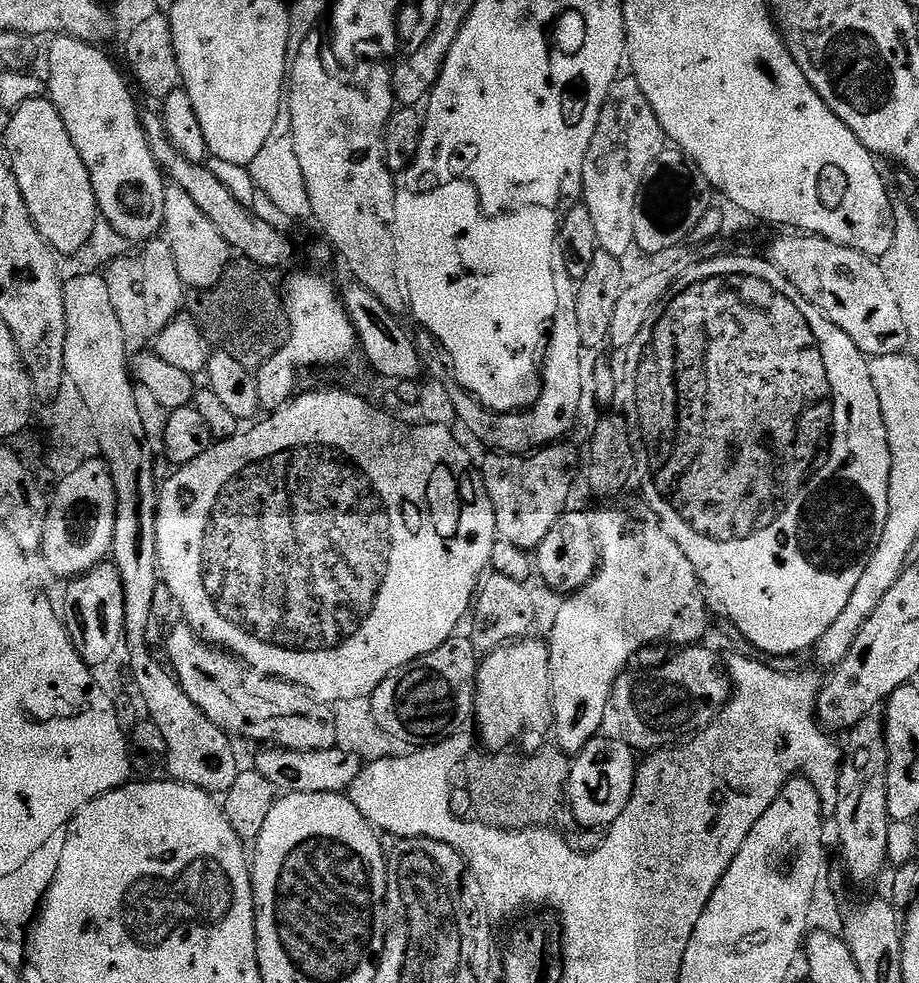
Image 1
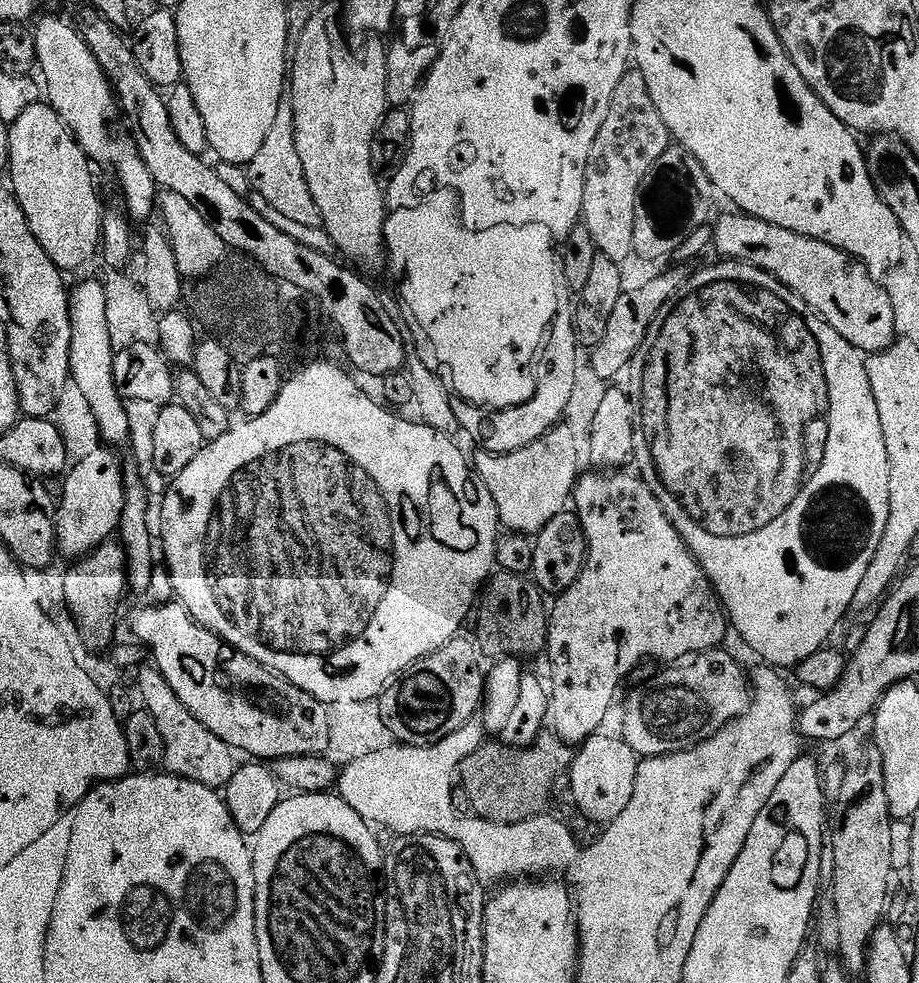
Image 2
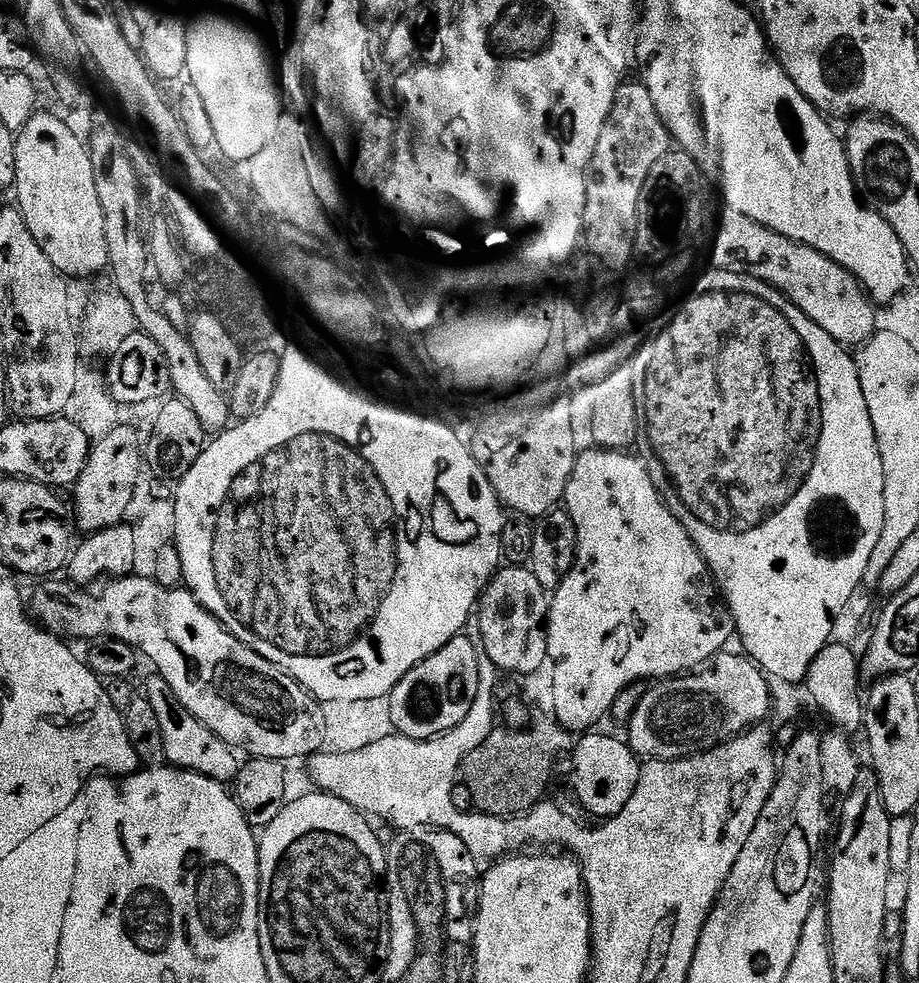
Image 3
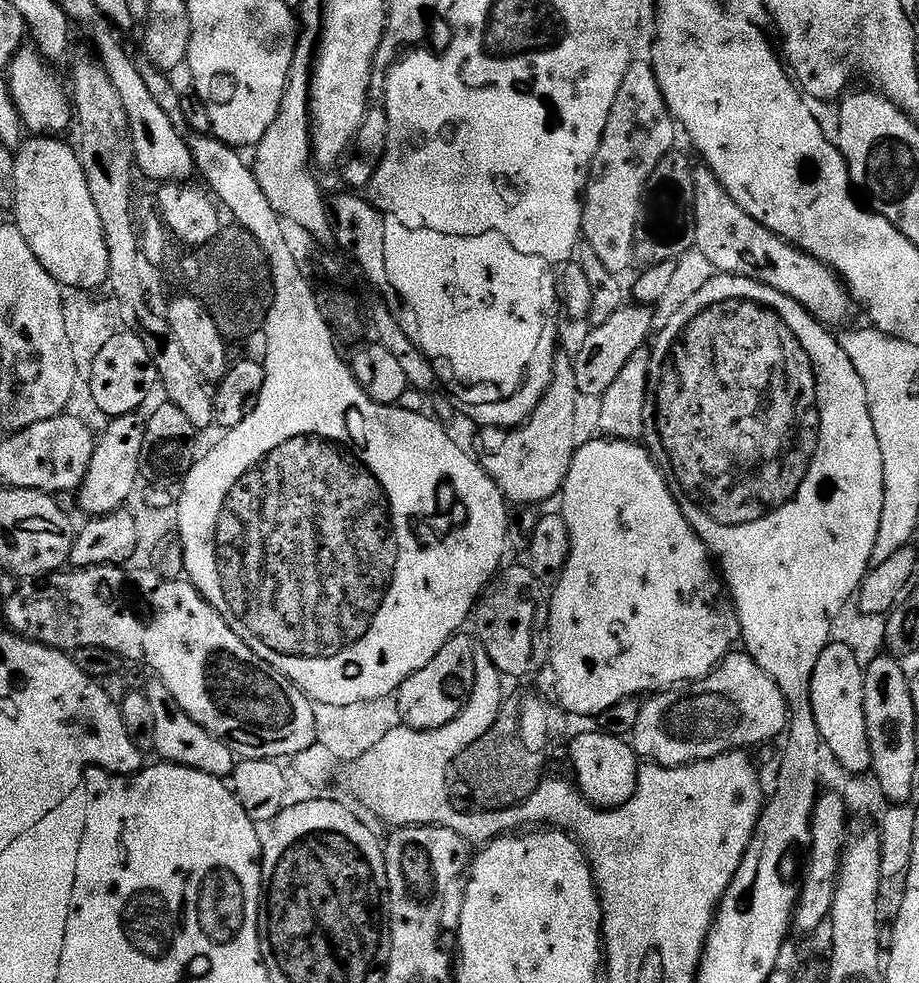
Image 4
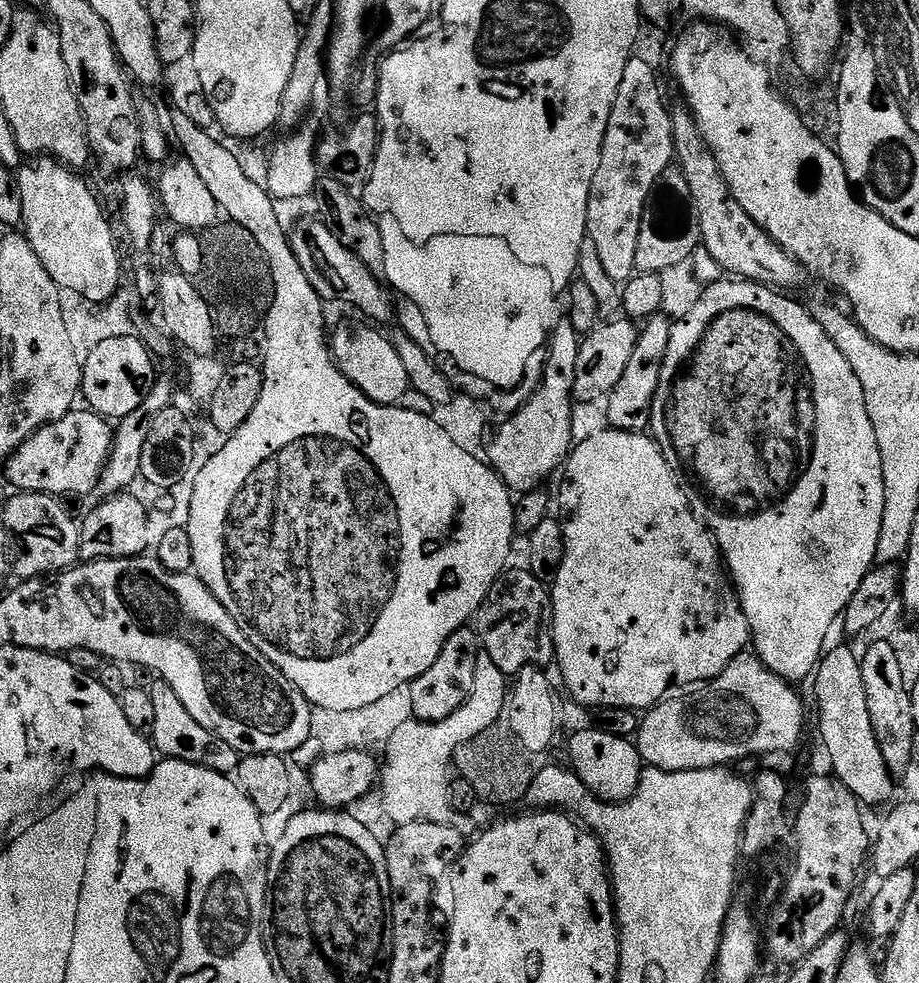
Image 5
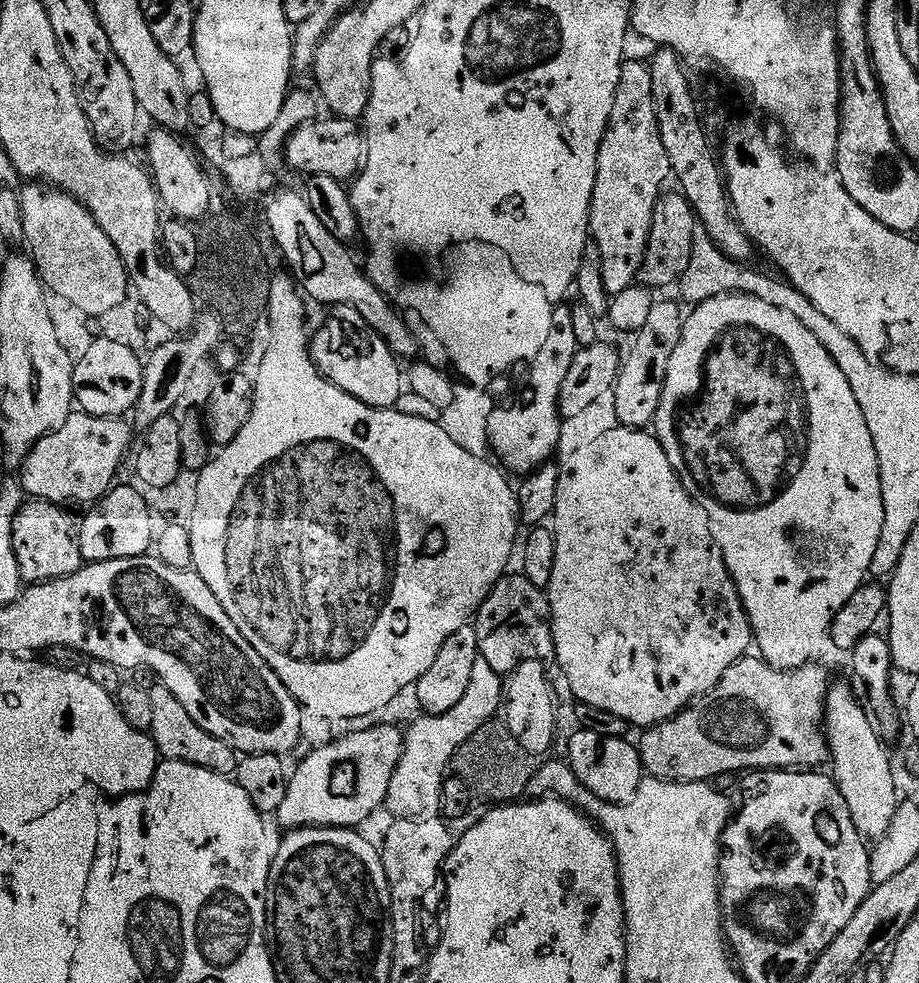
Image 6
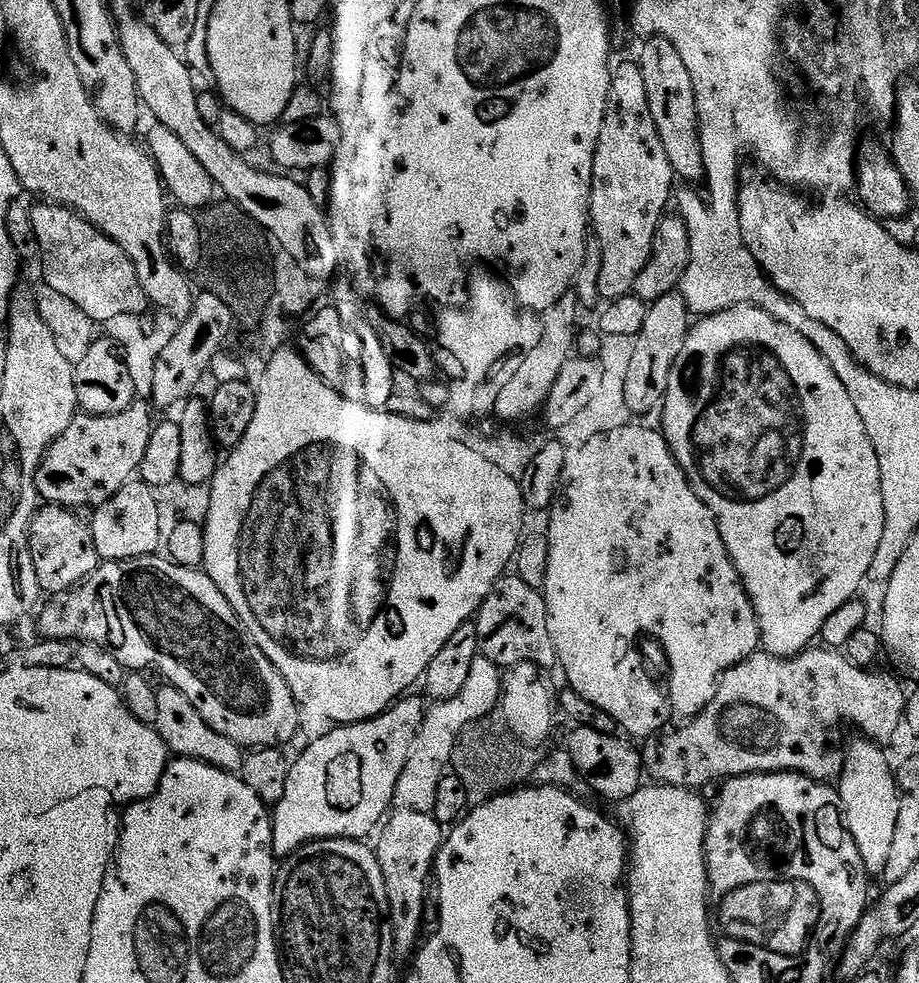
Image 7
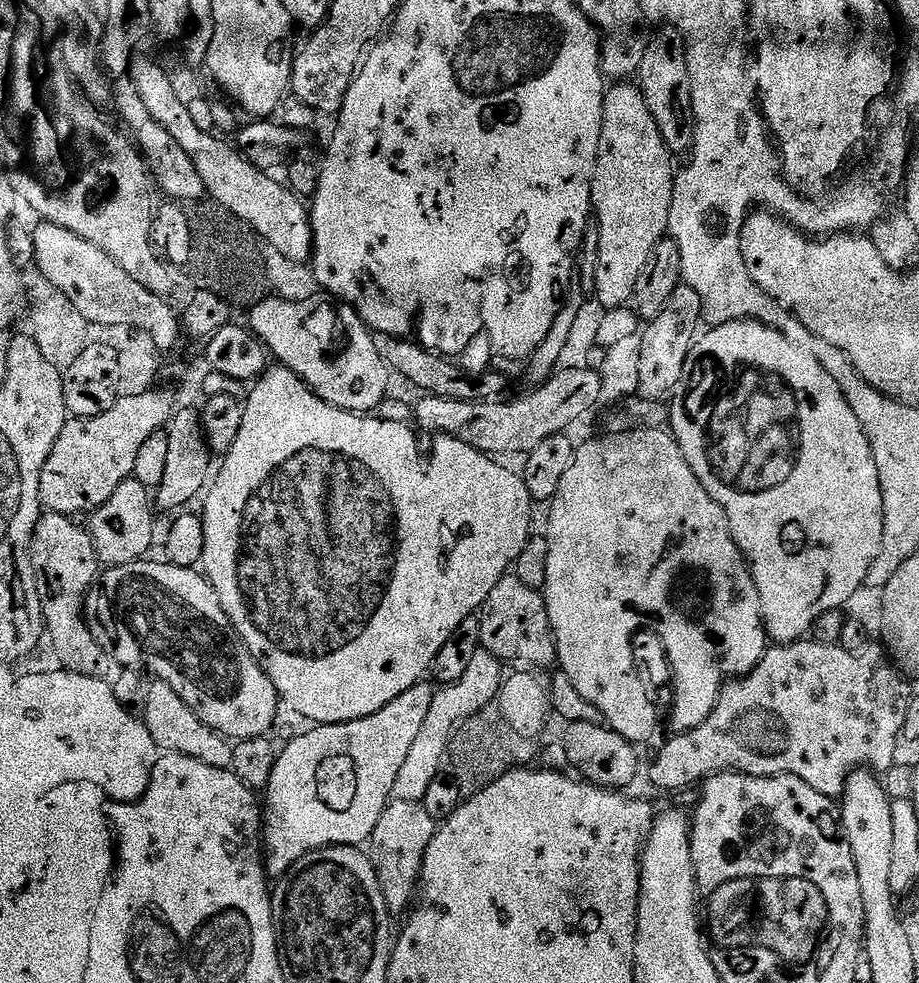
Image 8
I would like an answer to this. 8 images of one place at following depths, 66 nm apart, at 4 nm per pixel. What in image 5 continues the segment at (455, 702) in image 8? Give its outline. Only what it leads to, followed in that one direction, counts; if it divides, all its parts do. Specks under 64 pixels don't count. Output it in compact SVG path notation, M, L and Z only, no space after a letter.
M480 651L478 666L474 670L474 690L470 694L470 698L466 698L463 708L450 714L450 718L442 720L419 721L413 718L394 731L393 736L386 741L388 765L385 768L383 765L378 780L378 792L381 792L384 800L384 812L394 822L393 825L416 823L450 825L465 838L471 837L475 833L473 822L466 817L468 815L451 805L452 781L450 782L448 776L452 774L456 750L466 742L472 741L478 734L484 733L498 720L502 707L505 705L505 698L510 691L509 684L509 677L505 676L502 670L498 670L498 666L494 666L490 654Z

